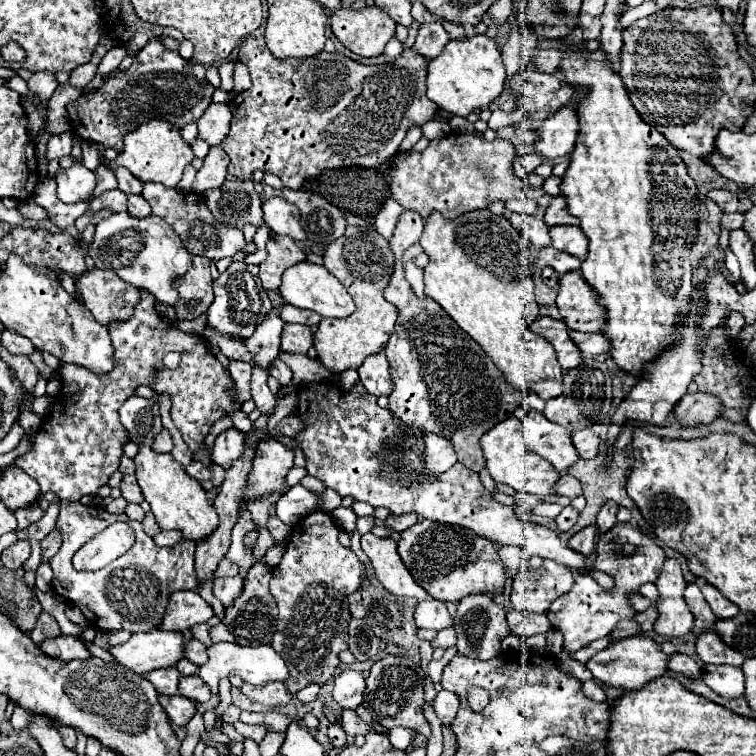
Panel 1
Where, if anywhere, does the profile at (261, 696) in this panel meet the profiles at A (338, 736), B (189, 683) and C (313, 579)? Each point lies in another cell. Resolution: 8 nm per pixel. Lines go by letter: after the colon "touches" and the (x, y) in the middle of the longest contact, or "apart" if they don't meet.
A: apart
B: apart
C: touches (288, 688)

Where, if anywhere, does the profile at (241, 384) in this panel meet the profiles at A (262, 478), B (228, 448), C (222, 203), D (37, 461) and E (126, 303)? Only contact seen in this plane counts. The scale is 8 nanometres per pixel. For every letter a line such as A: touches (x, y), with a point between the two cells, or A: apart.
A: apart
B: apart
C: apart
D: touches (233, 389)
E: apart

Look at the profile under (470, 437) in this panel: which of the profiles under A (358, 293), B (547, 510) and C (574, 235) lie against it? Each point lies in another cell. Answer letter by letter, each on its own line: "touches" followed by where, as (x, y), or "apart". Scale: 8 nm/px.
A: touches (384, 292)
B: apart
C: apart

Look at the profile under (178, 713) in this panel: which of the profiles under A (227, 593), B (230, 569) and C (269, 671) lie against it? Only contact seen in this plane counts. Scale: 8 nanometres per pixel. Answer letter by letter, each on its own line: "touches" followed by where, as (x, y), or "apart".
A: apart
B: apart
C: apart

